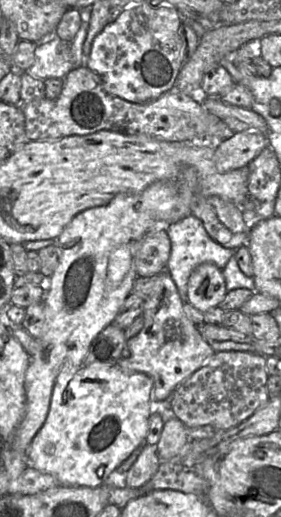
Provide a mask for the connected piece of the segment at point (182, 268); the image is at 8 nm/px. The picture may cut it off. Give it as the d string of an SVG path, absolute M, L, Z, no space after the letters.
M193 215L165 227L171 242L170 257L167 262L166 271L174 281L178 293L184 304L189 303L187 295L187 284L192 271L202 263L213 263L221 270L226 266L235 250L223 247L216 243L206 232L202 221Z

